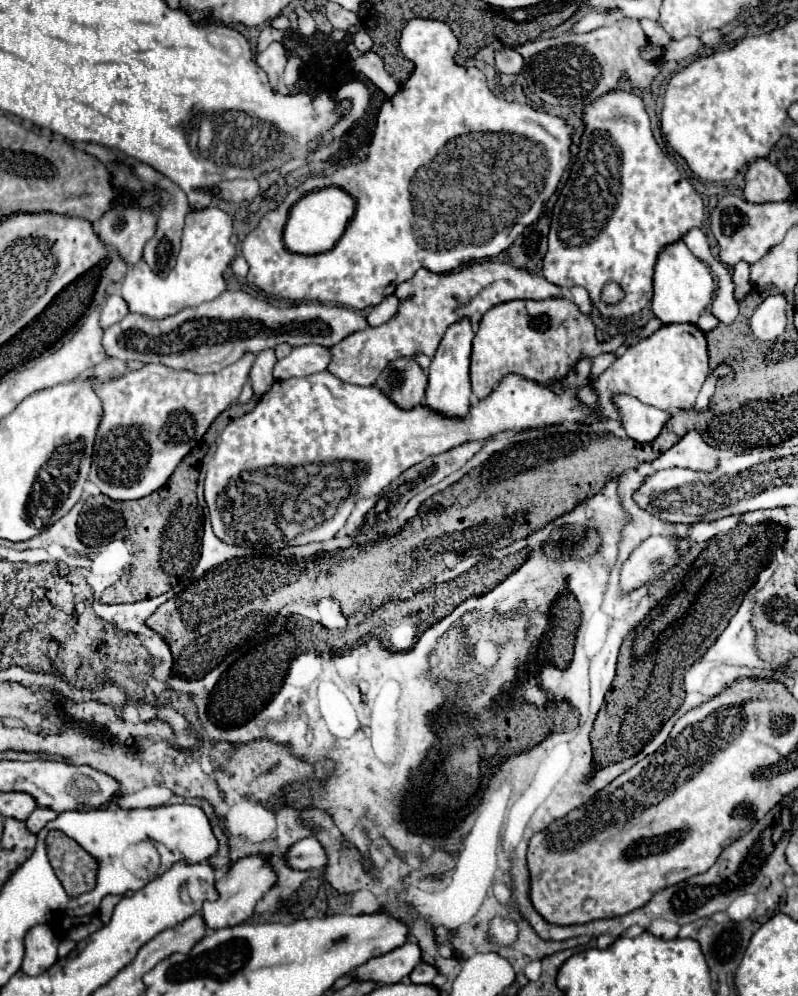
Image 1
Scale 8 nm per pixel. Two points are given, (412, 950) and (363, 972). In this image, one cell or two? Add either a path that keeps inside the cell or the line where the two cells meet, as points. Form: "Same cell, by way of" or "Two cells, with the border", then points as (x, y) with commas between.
Same cell, by way of (387, 959)

